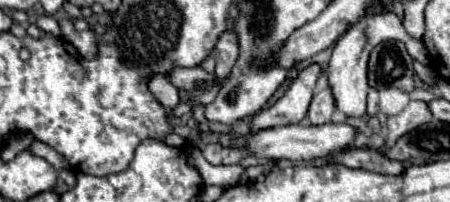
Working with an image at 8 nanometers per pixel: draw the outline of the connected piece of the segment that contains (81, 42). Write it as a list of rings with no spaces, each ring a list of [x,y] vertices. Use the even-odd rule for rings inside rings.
[[[62,18],[58,20],[60,24],[60,30],[62,30],[62,36],[84,56],[84,58],[94,58],[94,54],[98,54],[96,46],[94,46],[94,32],[92,30],[84,30],[84,32],[78,32],[72,24],[70,18]]]

